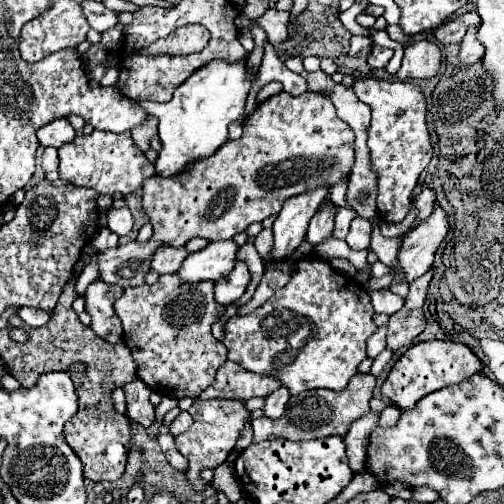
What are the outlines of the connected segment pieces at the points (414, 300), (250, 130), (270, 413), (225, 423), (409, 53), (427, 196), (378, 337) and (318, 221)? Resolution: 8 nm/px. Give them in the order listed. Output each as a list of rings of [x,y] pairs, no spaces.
[[[434,270],[426,272],[426,274],[420,276],[416,282],[410,284],[410,292],[408,292],[408,296],[406,296],[406,304],[404,304],[404,308],[410,308],[410,310],[414,310],[414,308],[422,308],[424,298],[426,298],[426,288],[428,288],[428,282],[430,282],[432,274],[434,274]]]
[[[280,92],[272,98],[268,98],[264,104],[260,104],[246,118],[246,122],[242,126],[244,126],[244,134],[240,140],[228,140],[226,144],[222,144],[222,148],[218,148],[218,152],[214,152],[214,156],[206,156],[206,160],[198,160],[198,164],[194,164],[194,168],[186,168],[186,172],[182,172],[182,176],[152,176],[152,178],[144,180],[144,184],[142,184],[142,208],[154,226],[154,236],[150,240],[150,246],[158,246],[160,242],[166,242],[166,244],[178,248],[178,246],[184,246],[194,236],[202,236],[208,240],[228,240],[236,232],[244,232],[252,222],[262,222],[268,216],[276,216],[288,198],[298,196],[302,192],[310,192],[314,188],[322,188],[322,184],[332,188],[334,184],[348,180],[348,176],[352,172],[352,166],[354,166],[354,132],[346,122],[342,122],[336,116],[334,104],[330,104],[330,100],[322,94],[304,92],[300,96],[292,96],[288,92]]]
[[[280,386],[276,392],[272,392],[270,396],[266,396],[264,408],[262,408],[264,410],[264,416],[268,416],[272,420],[278,418],[278,416],[282,416],[288,398],[290,398],[290,394],[288,394],[288,390],[284,386]]]
[[[200,398],[194,400],[194,404],[190,406],[188,412],[194,418],[194,424],[186,432],[178,434],[174,438],[174,442],[176,442],[176,450],[190,462],[190,468],[186,472],[190,486],[196,492],[204,492],[208,484],[200,478],[202,470],[216,468],[218,464],[222,464],[228,458],[228,454],[234,448],[234,442],[240,436],[240,428],[246,422],[246,418],[250,416],[250,412],[244,408],[242,400],[200,400]]]
[[[418,40],[406,46],[404,60],[396,72],[398,80],[416,80],[432,78],[440,70],[440,50],[434,42]]]
[[[424,188],[422,194],[418,194],[414,198],[414,208],[416,208],[416,220],[418,222],[424,220],[432,212],[432,208],[434,208],[434,190]]]
[[[387,325],[378,327],[378,330],[368,339],[366,344],[367,356],[375,359],[386,348]]]
[[[324,206],[320,212],[316,212],[312,216],[308,232],[306,232],[306,240],[312,246],[318,246],[318,244],[330,240],[332,232],[334,232],[334,210],[330,206]]]

